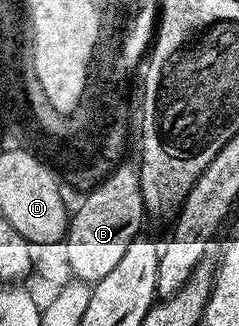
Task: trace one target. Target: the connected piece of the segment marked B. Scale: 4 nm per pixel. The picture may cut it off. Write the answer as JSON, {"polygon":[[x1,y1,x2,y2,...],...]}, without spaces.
{"polygon":[[119,166,105,180,93,185,78,209,73,209,68,220,64,241,68,246,73,279,91,286,112,270,124,258,124,250,143,231,142,187,138,181,138,168]]}

